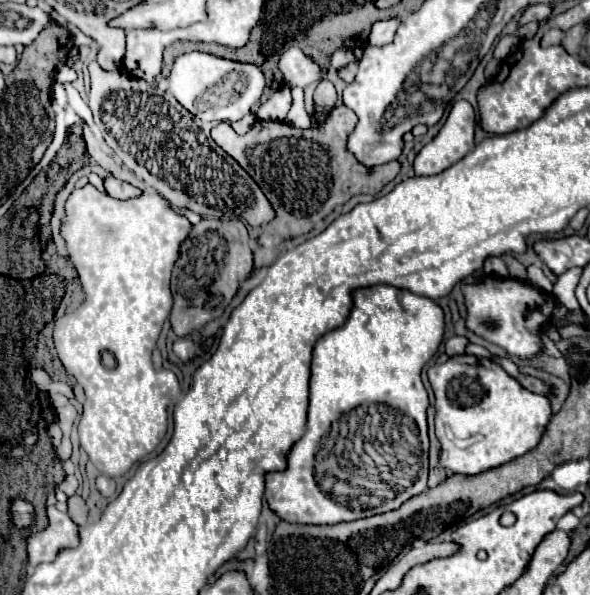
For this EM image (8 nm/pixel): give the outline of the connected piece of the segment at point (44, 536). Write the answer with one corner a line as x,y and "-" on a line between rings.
49,505
47,519
49,525
29,537
27,575
31,575
31,569
35,569
35,565
49,563
51,559
55,559
55,555
59,555
63,547
75,547
75,543
79,543
79,525
75,525
67,513
61,513
53,505

